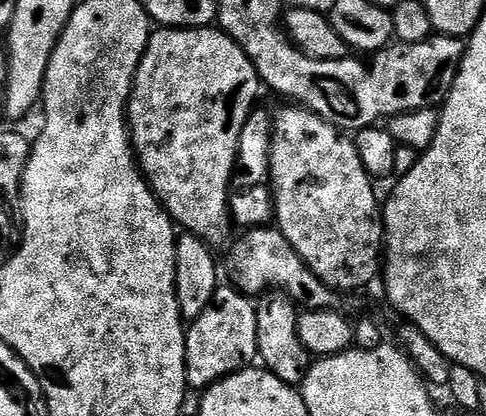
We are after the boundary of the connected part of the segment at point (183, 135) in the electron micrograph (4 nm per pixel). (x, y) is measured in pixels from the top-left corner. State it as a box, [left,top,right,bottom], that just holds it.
[127,27,261,246]

